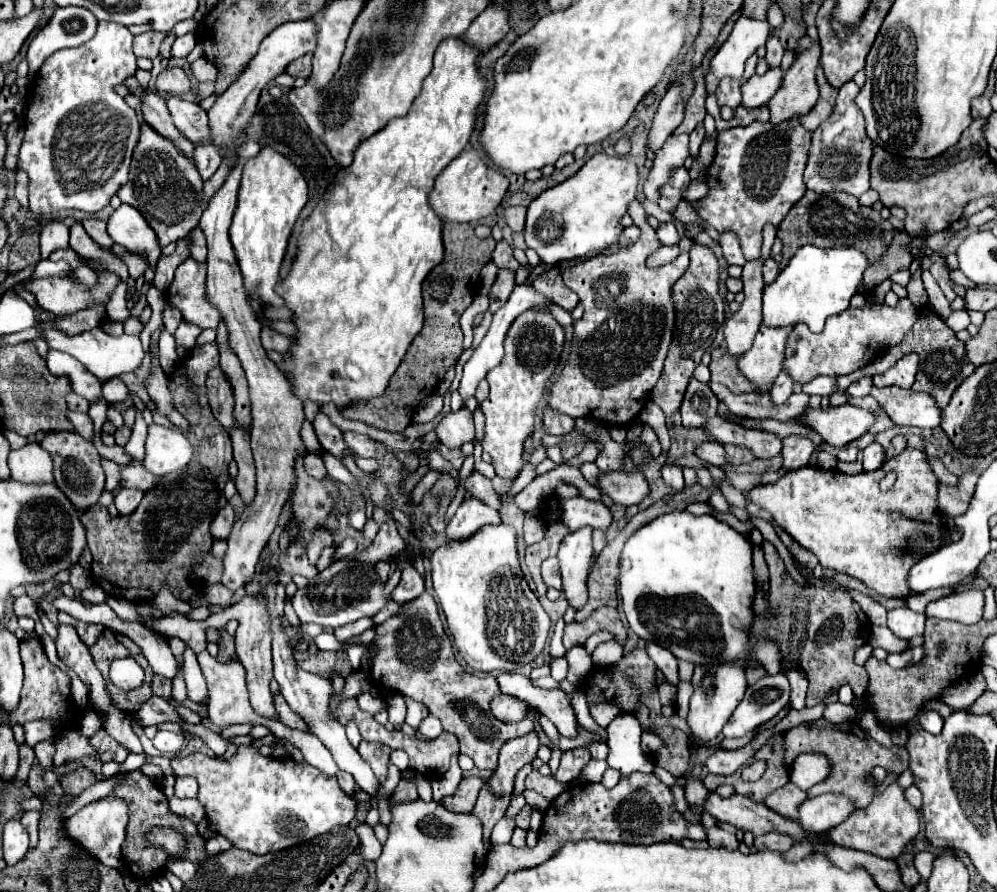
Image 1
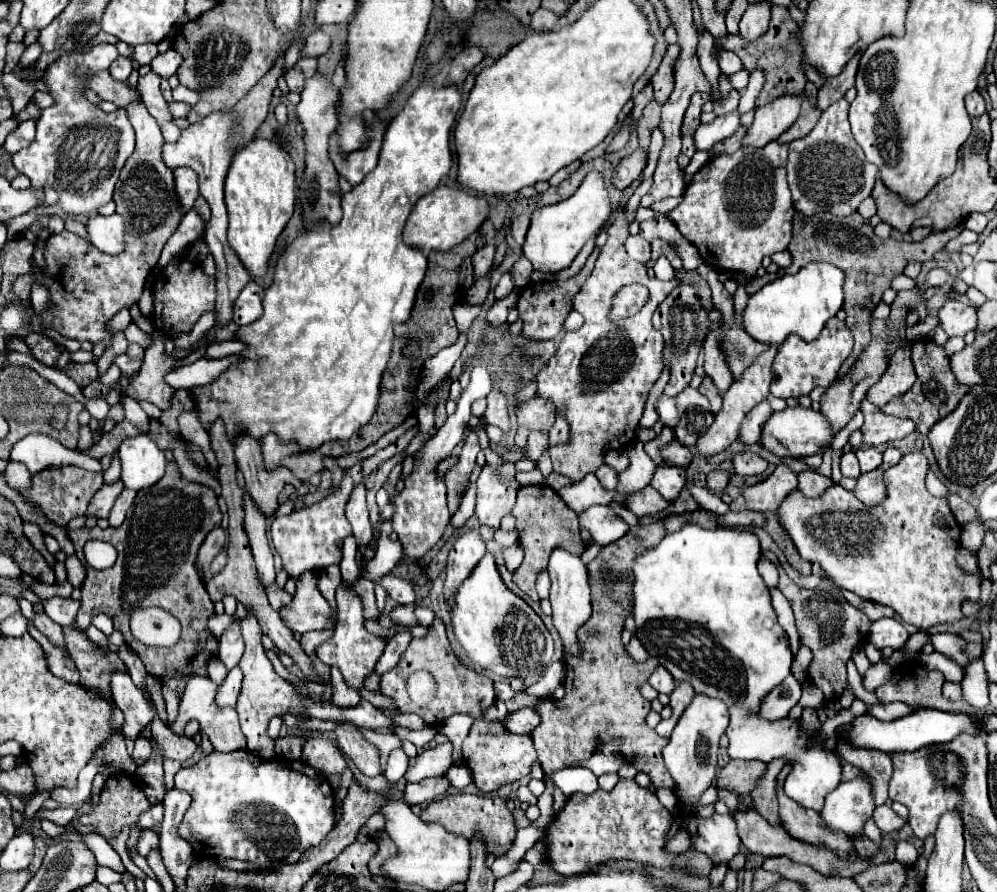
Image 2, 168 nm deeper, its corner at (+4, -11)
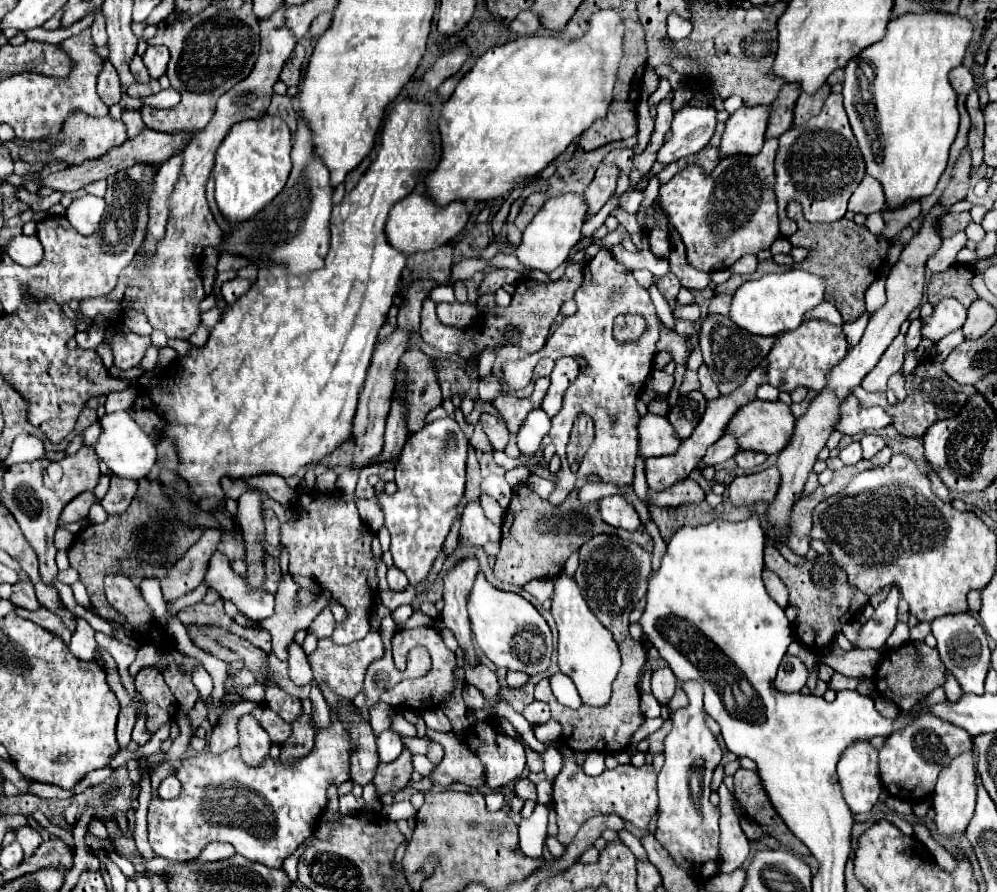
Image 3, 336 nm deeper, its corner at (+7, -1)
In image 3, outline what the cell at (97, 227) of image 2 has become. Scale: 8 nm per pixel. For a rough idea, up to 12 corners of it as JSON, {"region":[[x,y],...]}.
{"region":[[84,194],[68,206],[68,222],[84,236],[100,228],[104,198]]}

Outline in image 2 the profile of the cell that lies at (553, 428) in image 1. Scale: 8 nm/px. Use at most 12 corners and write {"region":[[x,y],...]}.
{"region":[[537,398],[521,402],[515,444],[531,432],[553,428],[555,406]]}

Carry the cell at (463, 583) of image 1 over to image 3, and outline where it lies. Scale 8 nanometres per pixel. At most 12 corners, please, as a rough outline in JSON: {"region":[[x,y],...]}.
{"region":[[478,574],[478,648],[500,668],[546,672],[552,632],[520,594]]}

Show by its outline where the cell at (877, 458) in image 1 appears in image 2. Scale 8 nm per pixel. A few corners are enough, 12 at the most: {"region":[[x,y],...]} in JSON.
{"region":[[875,448],[855,452],[863,474],[881,466],[881,454]]}

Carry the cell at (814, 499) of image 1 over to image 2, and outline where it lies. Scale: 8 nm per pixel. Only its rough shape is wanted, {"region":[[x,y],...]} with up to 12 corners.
{"region":[[927,458],[865,508],[839,484],[777,508],[803,560],[927,630],[979,578]]}

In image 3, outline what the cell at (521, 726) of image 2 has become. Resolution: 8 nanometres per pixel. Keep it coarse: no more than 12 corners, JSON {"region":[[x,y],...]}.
{"region":[[534,700],[524,708],[532,726],[550,720],[548,704]]}

